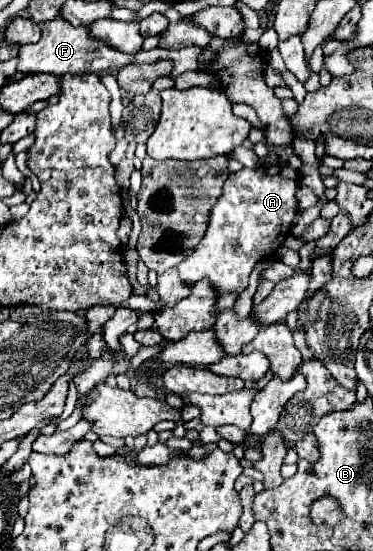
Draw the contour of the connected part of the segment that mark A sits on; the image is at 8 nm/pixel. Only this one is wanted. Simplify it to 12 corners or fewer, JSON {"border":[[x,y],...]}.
{"border":[[232,172],[204,238],[178,264],[242,292],[290,234],[300,174]]}

